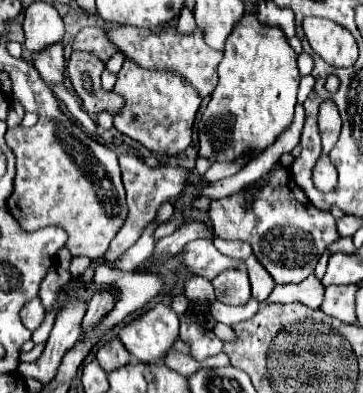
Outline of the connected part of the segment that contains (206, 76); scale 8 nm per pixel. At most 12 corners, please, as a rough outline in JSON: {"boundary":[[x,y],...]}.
{"boundary":[[110,27],[108,37],[140,67],[178,73],[202,99],[222,59],[198,27],[158,33]]}

